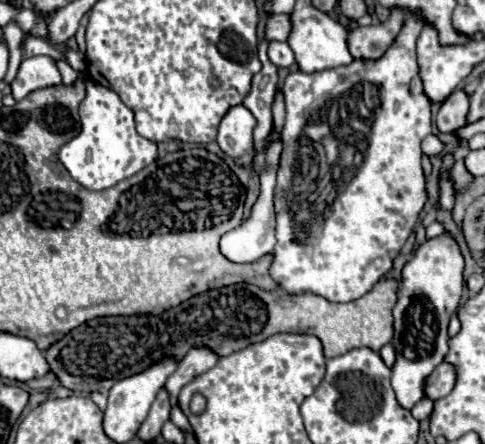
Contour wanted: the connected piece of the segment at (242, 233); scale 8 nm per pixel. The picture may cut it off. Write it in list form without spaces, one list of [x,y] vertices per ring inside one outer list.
[[[275,142],[269,146],[265,154],[265,168],[261,174],[261,194],[259,200],[251,212],[249,218],[243,220],[243,224],[231,232],[227,232],[221,238],[221,252],[227,256],[231,262],[253,262],[259,256],[273,252],[275,246],[275,210],[273,210],[273,190],[275,190],[275,178],[277,178],[277,168],[279,168],[279,156],[281,156],[281,142]]]

